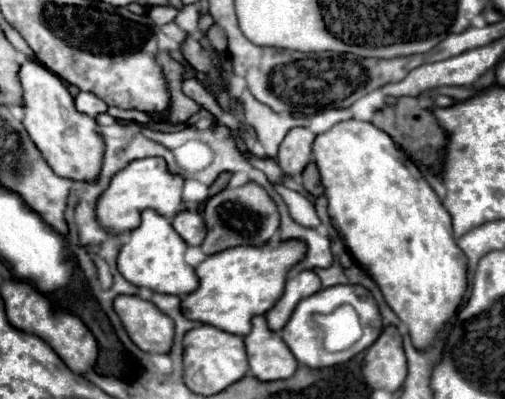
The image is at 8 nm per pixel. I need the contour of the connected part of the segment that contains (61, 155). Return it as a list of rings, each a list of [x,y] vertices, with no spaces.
[[[26,60],[20,68],[20,82],[24,88],[24,126],[50,164],[50,168],[68,180],[80,182],[96,182],[102,170],[104,158],[104,138],[98,130],[96,118],[82,114],[74,106],[74,98],[70,96],[64,82],[42,66],[38,60]]]

